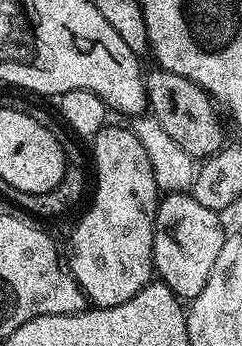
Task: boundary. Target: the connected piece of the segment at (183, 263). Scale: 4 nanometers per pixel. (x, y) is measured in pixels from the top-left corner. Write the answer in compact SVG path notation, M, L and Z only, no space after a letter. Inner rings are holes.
M167 193L158 202L152 235L154 272L161 284L170 288L179 299L200 295L200 291L204 291L204 283L208 283L208 274L212 272L226 238L218 217L221 216L215 210L196 203L190 193Z

